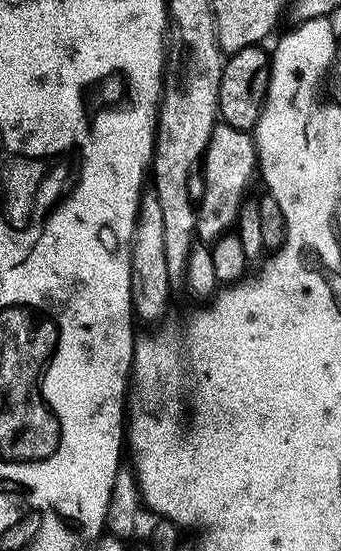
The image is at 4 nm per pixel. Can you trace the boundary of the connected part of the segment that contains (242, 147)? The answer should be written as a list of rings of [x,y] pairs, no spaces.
[[[218,122],[217,127],[211,133],[211,141],[205,150],[203,160],[203,175],[205,171],[205,192],[201,195],[201,203],[196,208],[197,212],[197,230],[196,238],[207,245],[214,245],[225,235],[234,230],[237,218],[241,215],[241,206],[245,203],[245,194],[249,191],[249,186],[253,183],[253,178],[259,175],[259,147],[255,142],[254,136],[248,131],[231,129],[231,125]]]

